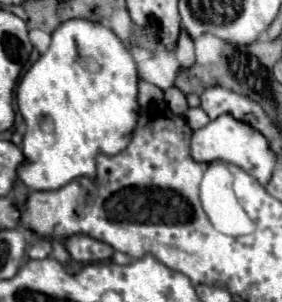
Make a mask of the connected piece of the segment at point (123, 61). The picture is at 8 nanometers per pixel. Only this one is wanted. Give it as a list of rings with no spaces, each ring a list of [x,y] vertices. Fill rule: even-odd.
[[[68,20],[62,22],[54,32],[52,32],[52,44],[50,48],[34,62],[34,66],[22,76],[18,92],[16,92],[16,100],[18,100],[18,110],[26,120],[26,134],[22,140],[22,154],[24,154],[24,162],[18,168],[18,178],[30,188],[30,190],[58,190],[62,186],[66,186],[68,182],[76,180],[76,178],[88,178],[88,180],[96,180],[96,166],[94,166],[94,158],[98,154],[106,154],[106,156],[114,156],[120,150],[124,150],[136,130],[138,124],[138,72],[136,72],[136,64],[130,56],[130,52],[124,48],[124,44],[120,42],[120,38],[106,26],[98,24],[98,22],[90,22],[90,20]]]

